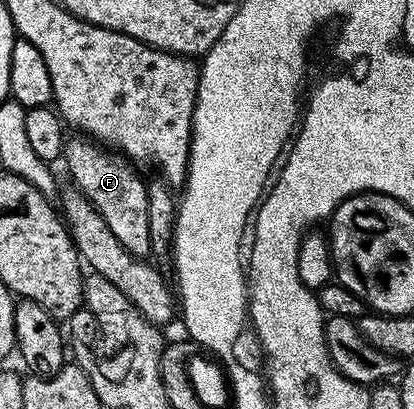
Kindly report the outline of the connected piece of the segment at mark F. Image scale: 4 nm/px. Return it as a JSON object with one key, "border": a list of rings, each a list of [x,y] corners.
{"border":[[[70,139],[66,143],[63,153],[63,164],[69,167],[69,172],[73,175],[74,182],[78,184],[74,185],[83,190],[83,195],[89,199],[93,209],[101,215],[103,222],[107,222],[107,226],[111,226],[111,234],[115,234],[115,238],[119,238],[119,242],[132,256],[138,258],[148,257],[151,252],[151,245],[149,242],[149,189],[146,181],[141,181],[140,174],[136,172],[138,169],[116,151],[109,151],[92,139],[80,139]]]}

